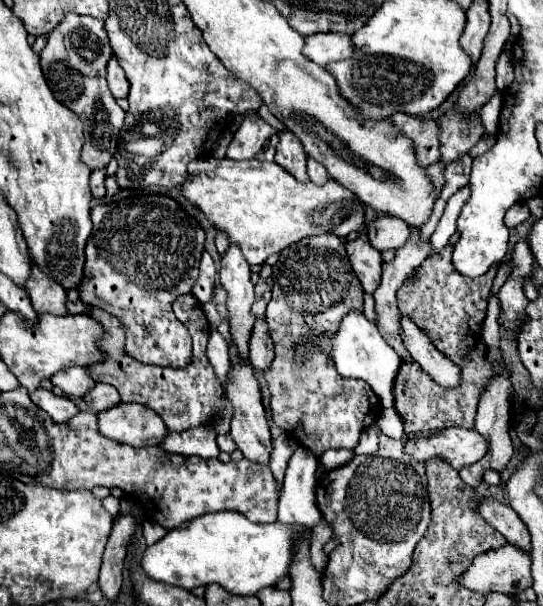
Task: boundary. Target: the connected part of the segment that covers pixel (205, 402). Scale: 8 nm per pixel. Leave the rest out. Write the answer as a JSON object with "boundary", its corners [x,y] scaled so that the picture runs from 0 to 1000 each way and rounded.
{"boundary":[[[333,487],[322,493],[322,517],[330,520],[330,530],[348,543],[355,556],[355,592],[352,602],[341,609],[311,609],[311,606],[289,606],[289,602],[263,602],[249,596],[230,579],[230,543],[227,533],[201,520],[190,510],[168,510],[164,520],[193,536],[193,546],[201,550],[201,563],[193,563],[193,576],[201,576],[201,596],[190,596],[186,602],[168,602],[168,616],[175,629],[190,629],[208,635],[227,662],[263,665],[289,678],[304,701],[319,711],[341,711],[366,701],[389,701],[411,678],[411,639],[403,635],[403,625],[392,616],[392,606],[378,586],[381,559],[385,559],[385,533],[374,517],[374,503],[359,487]]]}

